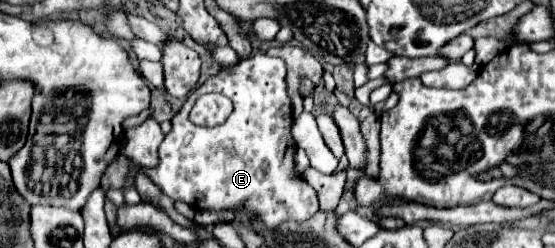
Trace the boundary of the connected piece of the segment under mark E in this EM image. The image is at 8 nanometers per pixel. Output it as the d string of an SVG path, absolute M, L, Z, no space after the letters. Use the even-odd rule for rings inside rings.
M253 54L245 60L239 60L237 66L225 68L219 74L211 76L205 84L201 84L195 92L189 94L183 108L173 118L173 130L165 136L165 140L159 146L159 164L155 168L143 168L143 166L131 166L127 174L127 184L135 186L137 172L143 172L163 194L167 194L171 200L183 200L193 208L239 208L241 222L247 224L251 214L257 214L267 228L277 228L285 220L309 220L317 210L317 192L301 180L293 172L295 162L295 142L291 136L291 124L293 124L293 108L291 100L287 96L287 82L285 82L285 62L281 58L271 58L267 54ZM207 92L217 92L227 96L233 102L233 112L225 120L225 124L215 128L203 128L189 122L189 112L197 98Z

